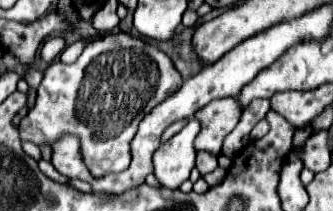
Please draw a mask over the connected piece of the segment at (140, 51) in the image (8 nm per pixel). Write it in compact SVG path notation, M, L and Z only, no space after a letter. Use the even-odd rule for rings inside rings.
M113 32L89 44L79 56L79 60L75 60L73 64L63 64L61 60L55 60L45 68L43 80L37 88L35 106L21 120L19 132L23 140L31 140L35 144L43 144L43 142L53 144L63 132L75 132L81 138L83 158L93 176L123 172L131 162L131 140L137 132L139 122L157 104L161 104L165 98L175 94L181 88L181 84L183 84L181 74L177 72L171 58L163 50L131 34Z

